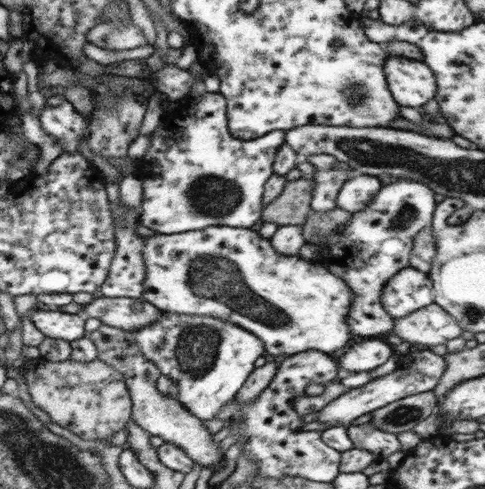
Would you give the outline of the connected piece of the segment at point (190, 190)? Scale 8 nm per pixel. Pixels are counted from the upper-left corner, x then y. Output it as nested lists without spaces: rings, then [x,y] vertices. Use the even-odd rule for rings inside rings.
[[[204,90],[202,97],[198,101],[188,101],[188,103],[179,103],[173,112],[169,113],[166,121],[160,121],[158,127],[149,134],[150,144],[146,150],[145,156],[134,160],[135,178],[141,181],[143,187],[143,202],[141,207],[140,223],[150,230],[155,230],[160,234],[176,234],[190,232],[190,230],[204,230],[210,226],[230,226],[232,228],[250,228],[261,220],[263,212],[263,193],[266,182],[274,173],[273,165],[278,150],[285,143],[285,130],[272,130],[261,138],[252,141],[242,141],[233,138],[229,132],[227,124],[227,102],[226,97],[220,92],[211,93]]]

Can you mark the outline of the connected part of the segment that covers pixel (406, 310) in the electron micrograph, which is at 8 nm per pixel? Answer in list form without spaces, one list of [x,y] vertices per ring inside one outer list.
[[[416,268],[398,272],[383,289],[382,307],[398,319],[428,306],[433,300],[433,281]]]

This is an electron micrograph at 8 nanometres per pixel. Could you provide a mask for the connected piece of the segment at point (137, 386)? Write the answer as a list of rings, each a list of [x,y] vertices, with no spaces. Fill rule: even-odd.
[[[102,324],[86,336],[96,345],[97,358],[122,373],[132,403],[131,421],[151,436],[160,436],[165,442],[178,446],[194,462],[198,462],[204,468],[210,468],[213,473],[226,470],[226,453],[220,450],[220,442],[214,442],[213,435],[204,427],[203,422],[187,411],[177,398],[158,391],[157,380],[162,375],[160,369],[142,355],[140,347],[134,343],[134,333],[130,329],[124,330]]]

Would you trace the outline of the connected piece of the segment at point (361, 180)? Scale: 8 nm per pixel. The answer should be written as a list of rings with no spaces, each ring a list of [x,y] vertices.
[[[356,175],[350,178],[339,191],[337,207],[350,212],[352,215],[363,210],[381,190],[379,177]]]

